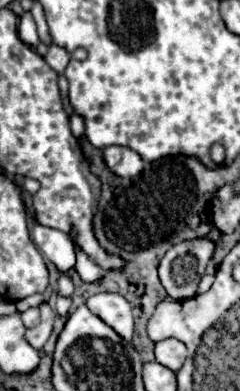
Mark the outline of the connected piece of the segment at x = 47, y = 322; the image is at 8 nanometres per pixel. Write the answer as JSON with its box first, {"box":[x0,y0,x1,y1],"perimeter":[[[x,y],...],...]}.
{"box":[26,303,54,351],"perimeter":[[[42,303],[40,311],[42,311],[42,321],[36,327],[26,331],[26,341],[38,351],[46,345],[46,341],[50,337],[50,331],[52,331],[52,323],[54,323],[54,311],[48,303]]]}

